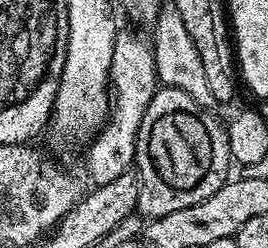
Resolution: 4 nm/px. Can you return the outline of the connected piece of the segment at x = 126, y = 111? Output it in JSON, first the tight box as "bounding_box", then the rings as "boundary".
{"bounding_box":[86,30,160,184],"boundary":[[[119,30],[112,53],[110,81],[112,106],[109,116],[102,124],[101,131],[93,136],[94,144],[86,151],[86,167],[95,184],[116,181],[116,177],[134,167],[134,146],[140,121],[144,121],[144,113],[160,86],[154,60],[154,45],[147,36],[145,39],[134,31]]]}

